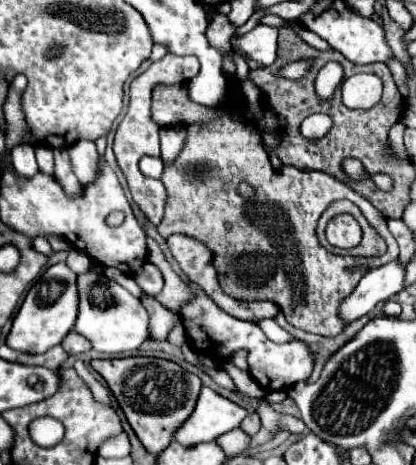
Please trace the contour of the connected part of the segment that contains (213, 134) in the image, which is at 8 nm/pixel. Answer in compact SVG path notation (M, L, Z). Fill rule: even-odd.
M218 117L218 121L210 121L208 125L190 125L190 127L188 127L186 143L184 143L180 155L174 159L172 165L166 165L166 167L164 167L164 173L162 173L160 181L162 181L164 187L166 187L168 199L166 199L166 213L164 213L164 219L162 219L162 223L158 225L158 233L160 233L164 239L168 239L170 235L178 235L178 233L188 235L188 237L192 237L192 239L198 239L200 243L204 243L206 247L210 247L210 253L212 253L212 257L214 257L214 267L216 267L216 271L218 271L218 281L220 281L220 287L222 287L222 291L224 291L226 295L230 295L230 297L234 297L234 299L238 299L238 301L272 301L272 303L276 303L276 305L280 307L280 311L284 313L284 317L288 319L288 323L292 323L294 327L304 329L304 331L308 331L308 333L318 333L318 335L326 335L326 337L338 335L338 333L344 329L342 321L336 319L338 301L340 301L342 297L350 295L352 289L354 289L354 285L356 285L370 269L380 267L380 265L386 265L386 263L390 263L390 261L394 261L394 259L398 257L398 243L394 241L394 237L392 237L390 231L388 231L386 217L384 217L366 197L362 197L360 193L356 193L354 189L350 189L346 183L338 181L336 177L332 177L332 175L328 175L328 173L322 173L322 171L300 171L300 169L294 169L294 167L288 165L288 167L282 169L282 173L276 173L276 171L272 169L272 163L270 163L268 153L264 151L262 143L260 143L258 133L254 133L254 129L250 129L250 125L238 125L236 121L230 121L228 117ZM240 183L252 185L252 187L254 187L254 197L242 197L242 195L238 193L238 185L240 185ZM336 199L350 199L354 205L358 205L360 211L374 211L374 229L384 237L386 245L388 245L388 251L386 251L382 257L340 257L340 255L328 253L328 251L318 243L318 237L316 237L318 219L320 219L320 215L324 213L324 209L326 209L332 201L336 201ZM226 223L232 225L228 231L226 231Z

